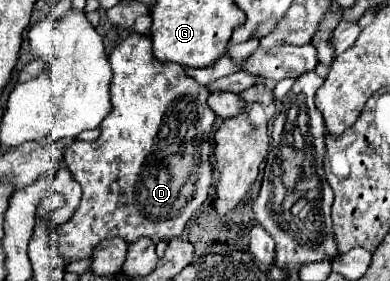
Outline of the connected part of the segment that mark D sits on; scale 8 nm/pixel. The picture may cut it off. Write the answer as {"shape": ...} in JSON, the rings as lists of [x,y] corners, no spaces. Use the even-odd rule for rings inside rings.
{"shape":[[[129,34],[127,38],[123,38],[111,52],[109,56],[109,64],[113,68],[113,84],[111,84],[111,100],[113,100],[113,112],[101,122],[101,136],[95,142],[73,142],[65,148],[65,162],[67,168],[73,172],[73,178],[79,180],[81,188],[83,188],[83,198],[81,204],[77,208],[77,214],[73,214],[73,220],[69,220],[67,224],[55,226],[55,230],[51,232],[51,240],[55,244],[55,248],[61,252],[61,256],[67,262],[75,262],[81,258],[89,258],[93,254],[93,250],[107,238],[115,238],[121,236],[129,242],[135,242],[141,236],[149,236],[153,238],[153,242],[159,242],[163,238],[171,240],[175,236],[179,236],[187,224],[187,220],[197,212],[197,208],[205,202],[207,194],[209,194],[209,186],[213,184],[213,166],[211,166],[211,130],[213,124],[217,120],[217,114],[209,108],[207,98],[209,98],[209,90],[207,86],[197,84],[191,76],[185,76],[185,68],[181,68],[179,64],[161,64],[159,60],[155,60],[153,52],[151,52],[151,40],[145,34]]]}

